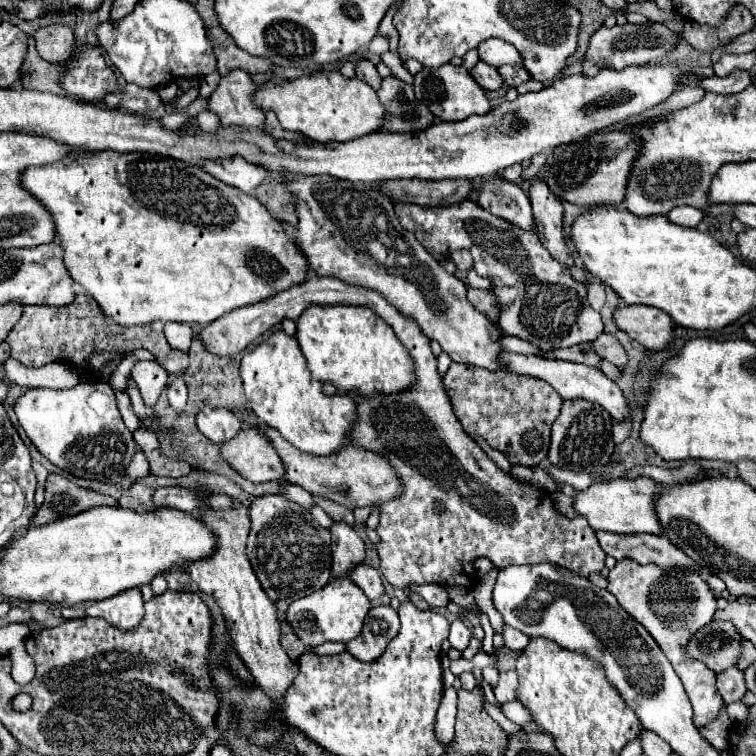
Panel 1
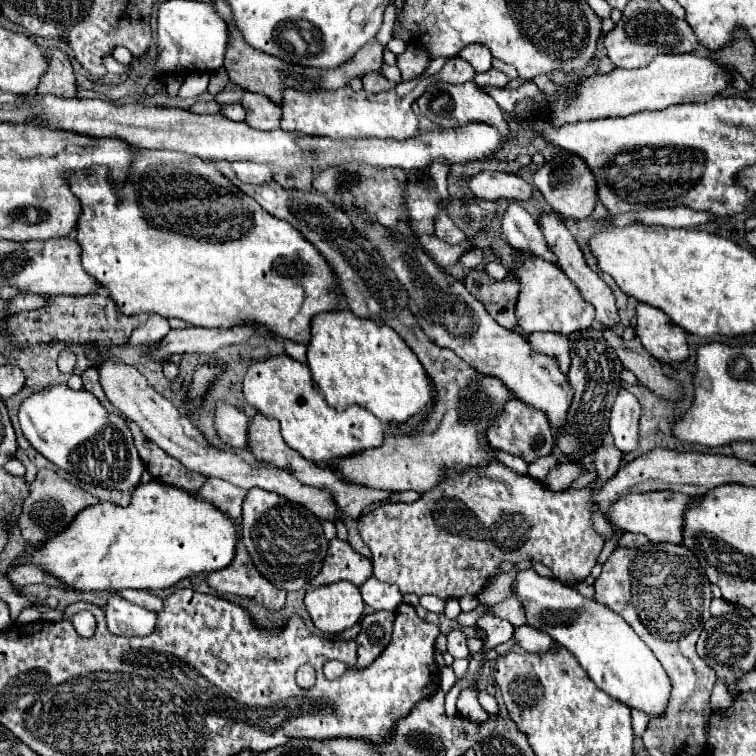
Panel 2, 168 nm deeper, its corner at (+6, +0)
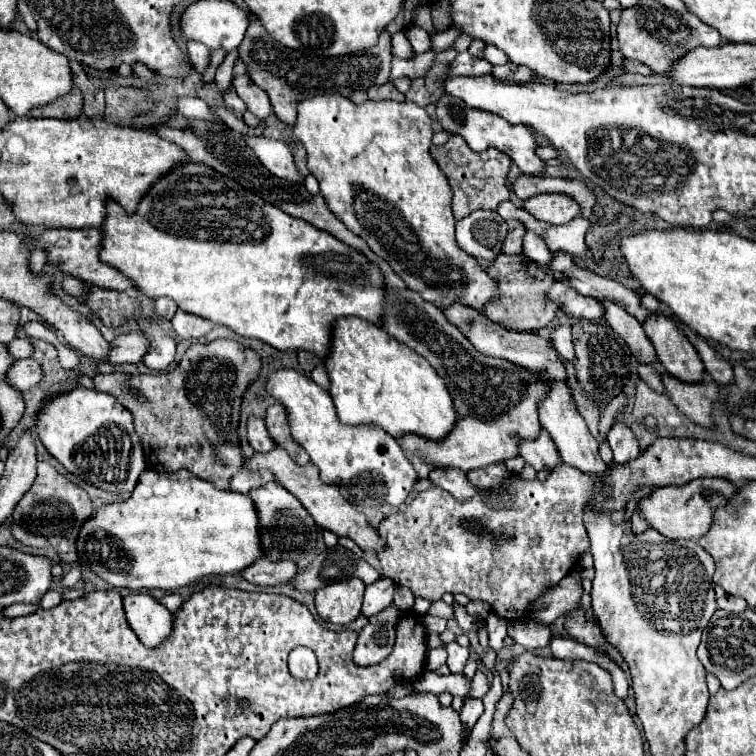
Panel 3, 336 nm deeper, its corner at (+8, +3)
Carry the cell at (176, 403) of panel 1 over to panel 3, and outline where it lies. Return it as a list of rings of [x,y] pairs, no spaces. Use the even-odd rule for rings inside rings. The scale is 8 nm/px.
[[[144,324],[144,336],[148,340],[152,340],[154,348],[150,348],[150,352],[146,352],[144,356],[144,364],[152,370],[164,370],[174,362],[174,354],[176,354],[176,342],[174,338],[166,336],[156,324]]]

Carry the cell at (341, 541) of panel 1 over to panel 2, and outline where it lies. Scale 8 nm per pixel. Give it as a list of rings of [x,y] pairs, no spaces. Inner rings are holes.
[[[334,539],[328,549],[328,557],[320,569],[320,575],[312,579],[314,587],[324,587],[338,581],[350,581],[354,585],[362,585],[372,577],[372,563],[364,555],[356,553],[348,543]]]

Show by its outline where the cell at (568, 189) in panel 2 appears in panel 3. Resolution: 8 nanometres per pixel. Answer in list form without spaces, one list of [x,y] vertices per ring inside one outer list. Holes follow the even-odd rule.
[[[536,194],[524,202],[524,208],[550,224],[566,224],[580,214],[580,206],[568,194]]]

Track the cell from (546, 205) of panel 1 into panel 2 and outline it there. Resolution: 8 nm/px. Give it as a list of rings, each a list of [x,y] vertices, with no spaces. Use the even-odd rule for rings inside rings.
[[[542,215],[542,221],[540,221],[540,223],[542,223],[540,229],[542,229],[542,233],[544,233],[548,245],[550,245],[552,251],[556,253],[562,271],[564,271],[564,273],[568,275],[568,279],[580,289],[580,295],[582,295],[588,303],[592,303],[592,305],[596,307],[596,321],[598,321],[600,325],[604,325],[606,329],[616,327],[616,325],[620,323],[620,313],[618,313],[618,307],[616,307],[616,303],[614,303],[614,295],[612,295],[610,287],[600,279],[600,275],[586,265],[584,255],[582,255],[578,243],[574,241],[572,233],[566,229],[564,221],[562,221],[558,215]]]

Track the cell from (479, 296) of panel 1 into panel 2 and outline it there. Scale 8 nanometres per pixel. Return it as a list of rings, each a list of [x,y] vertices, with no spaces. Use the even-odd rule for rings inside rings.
[[[480,265],[466,275],[464,285],[472,293],[472,297],[484,303],[486,311],[494,317],[496,323],[506,329],[516,329],[514,307],[520,293],[520,283],[516,279],[506,277],[502,281],[494,281],[484,271],[484,265]]]

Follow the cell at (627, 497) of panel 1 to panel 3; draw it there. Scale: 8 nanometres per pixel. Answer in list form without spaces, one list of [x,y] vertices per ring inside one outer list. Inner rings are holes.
[[[698,478],[686,486],[664,486],[654,490],[650,496],[638,500],[638,514],[648,522],[650,528],[658,530],[670,540],[688,540],[700,538],[708,532],[712,524],[712,510],[722,506],[730,494],[736,492],[736,486],[722,478]]]

